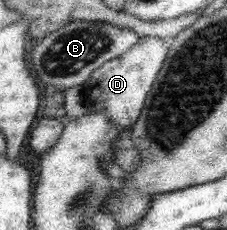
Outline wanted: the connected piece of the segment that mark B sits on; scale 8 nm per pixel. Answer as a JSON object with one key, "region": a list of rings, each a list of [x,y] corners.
{"region":[[[73,21],[38,41],[33,50],[33,70],[46,86],[53,84],[58,90],[65,91],[84,82],[93,70],[108,60],[127,52],[139,39],[137,32],[130,28],[119,28],[101,21]]]}

